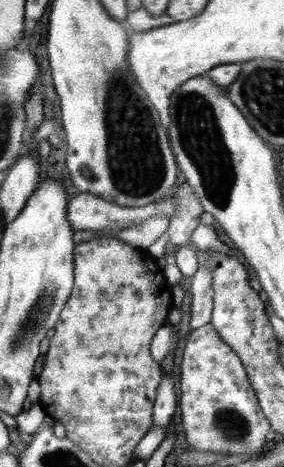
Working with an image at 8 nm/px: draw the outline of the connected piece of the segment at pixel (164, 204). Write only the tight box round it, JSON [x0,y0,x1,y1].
[66,192,174,231]

